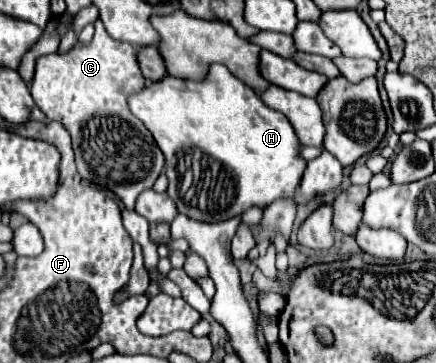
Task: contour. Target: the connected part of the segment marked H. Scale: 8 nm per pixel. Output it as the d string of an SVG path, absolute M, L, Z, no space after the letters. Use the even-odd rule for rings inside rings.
M216 63L210 65L208 77L204 81L186 81L186 79L166 77L158 83L148 83L146 89L142 89L142 93L134 93L134 97L130 97L128 105L130 105L130 111L154 135L158 147L166 157L164 173L170 179L168 195L176 201L180 213L190 215L198 221L216 223L216 221L238 217L250 207L264 209L276 199L296 195L296 189L300 187L300 181L308 163L300 155L302 143L296 139L296 133L290 121L282 113L270 109L260 99L260 95L256 95L238 77L234 77L228 71L228 67L216 65ZM188 149L198 149L198 153L202 155L202 161L200 161L200 175L194 175L194 185L190 187L190 191L182 191L182 177L178 175L178 157ZM226 171L232 173L236 179L234 199L226 199Z

